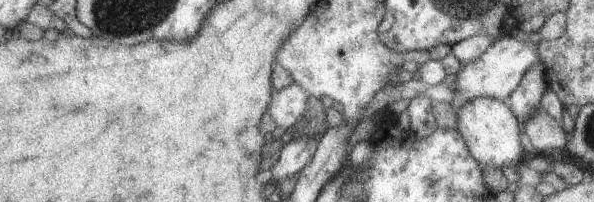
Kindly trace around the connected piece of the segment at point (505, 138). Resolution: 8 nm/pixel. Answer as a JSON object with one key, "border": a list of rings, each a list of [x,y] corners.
{"border":[[[477,97],[455,109],[458,119],[458,131],[468,145],[470,155],[490,167],[519,167],[525,163],[530,154],[523,149],[520,141],[522,123],[516,119],[514,112],[502,100],[491,97]]]}

